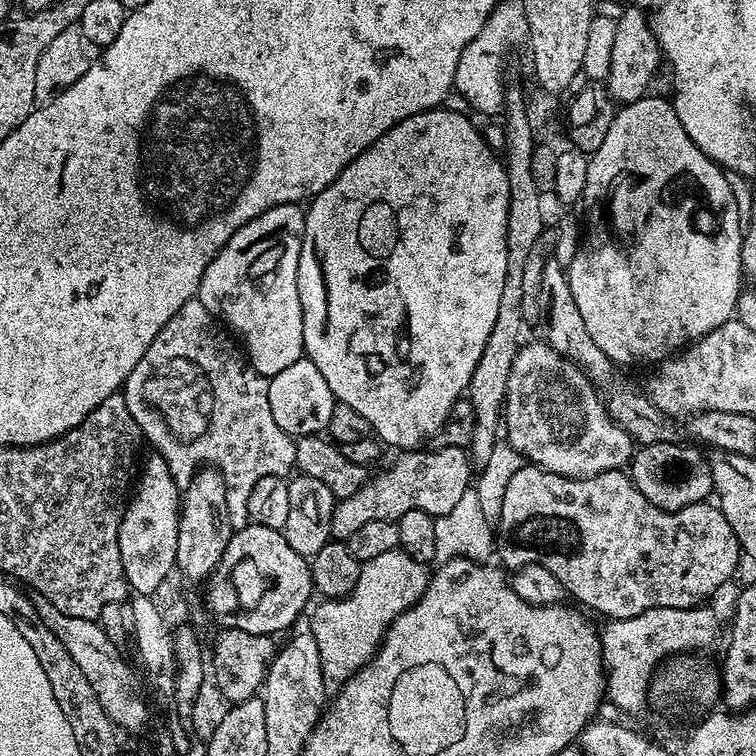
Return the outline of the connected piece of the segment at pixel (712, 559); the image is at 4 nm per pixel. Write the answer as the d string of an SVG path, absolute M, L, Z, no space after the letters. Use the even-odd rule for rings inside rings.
M525 463L524 467L518 470L518 474L514 474L514 478L510 478L510 486L506 486L506 494L502 494L502 514L498 521L498 558L499 556L501 560L499 563L508 570L531 564L546 566L546 570L550 570L550 574L554 574L554 578L558 578L565 593L577 600L577 602L575 601L577 605L585 604L585 606L580 606L585 609L593 608L594 611L601 612L608 620L634 618L651 608L699 608L705 602L711 601L708 599L735 574L736 567L739 566L740 560L742 561L738 538L734 534L734 530L730 530L730 522L726 522L726 518L720 513L720 509L715 503L691 504L677 512L667 512L654 506L654 502L650 502L643 496L642 490L638 490L638 486L634 486L631 475L627 471L603 472L597 476L587 476L581 480L575 480L562 474L545 472L543 468L538 468L530 463Z

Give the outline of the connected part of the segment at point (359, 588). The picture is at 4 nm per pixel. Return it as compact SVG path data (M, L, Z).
M395 548L363 561L357 585L343 599L321 599L321 604L311 609L310 631L314 642L318 642L325 681L343 682L369 663L394 618L420 601L429 579L429 573L424 573L418 561Z

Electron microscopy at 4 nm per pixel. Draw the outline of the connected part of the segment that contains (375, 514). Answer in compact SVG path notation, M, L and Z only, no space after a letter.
M441 445L440 450L409 449L399 453L394 464L384 472L369 477L367 483L350 498L337 501L331 519L335 541L346 541L365 523L400 520L409 510L422 510L434 518L446 514L472 484L469 453L458 447Z

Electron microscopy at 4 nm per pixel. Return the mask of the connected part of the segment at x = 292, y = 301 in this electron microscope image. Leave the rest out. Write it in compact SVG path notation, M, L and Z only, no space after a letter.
M283 204L246 222L206 266L200 283L198 299L202 306L239 337L248 363L269 378L282 374L286 366L294 366L304 356L302 302L296 281L304 213L300 204Z

